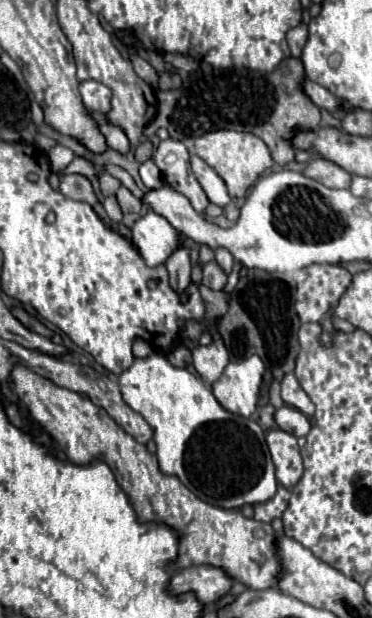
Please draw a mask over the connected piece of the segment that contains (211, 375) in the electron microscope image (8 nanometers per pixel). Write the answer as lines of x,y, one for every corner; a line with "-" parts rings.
215,338
209,346
197,346
193,350
193,366
207,384
213,384
217,378
221,378
227,364
229,354
221,338

